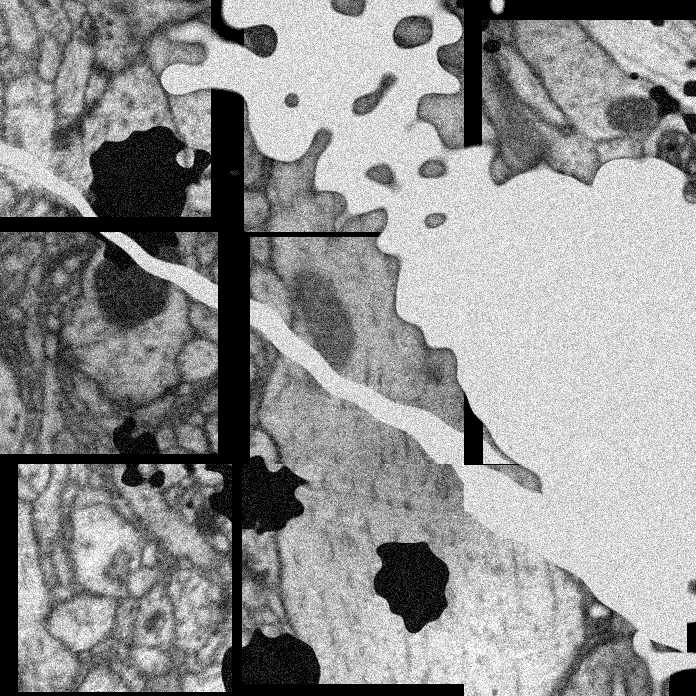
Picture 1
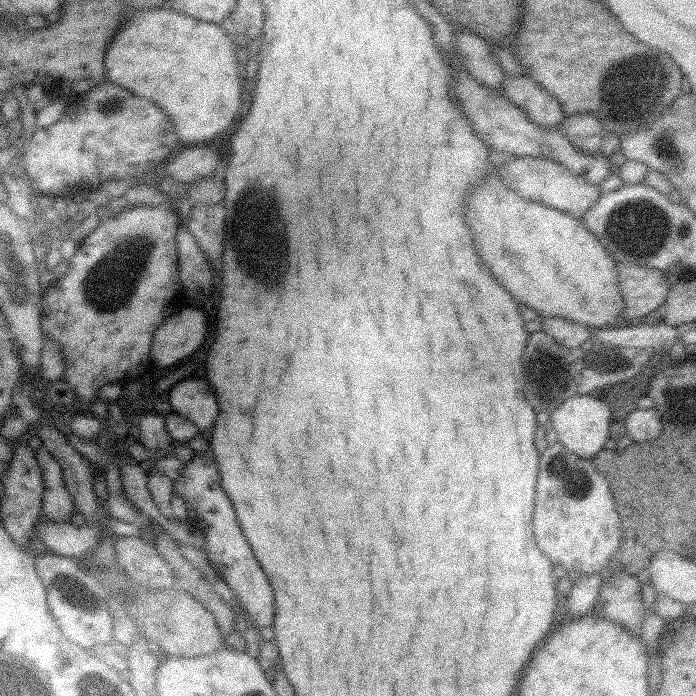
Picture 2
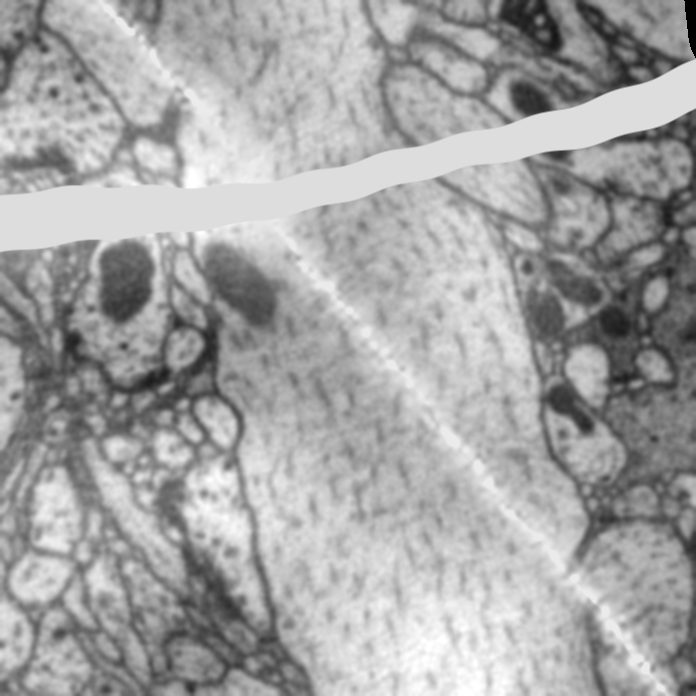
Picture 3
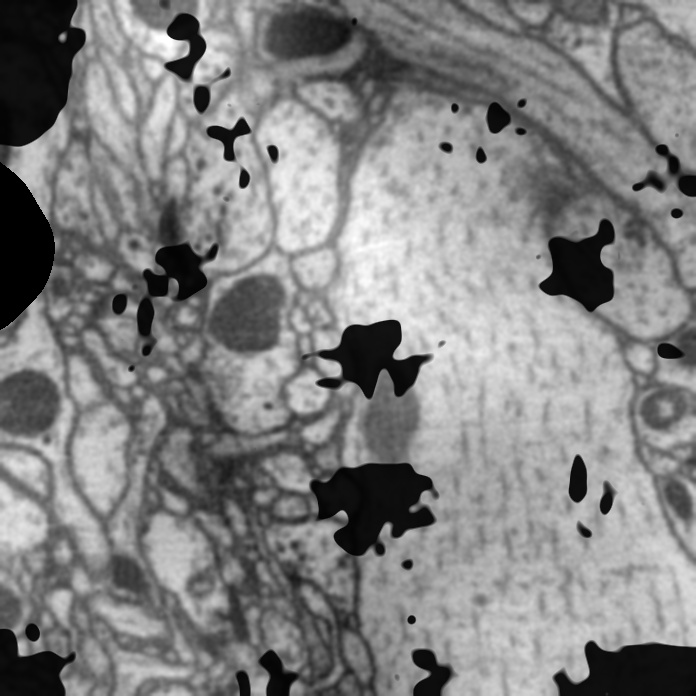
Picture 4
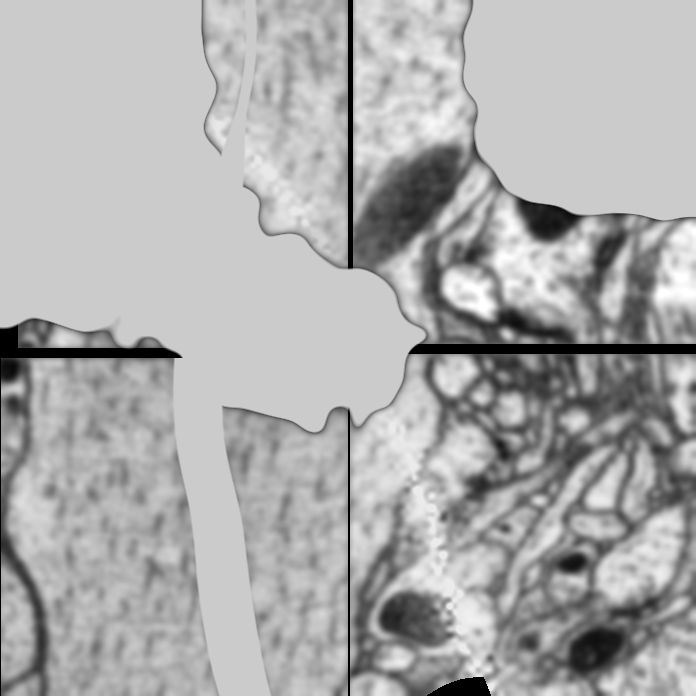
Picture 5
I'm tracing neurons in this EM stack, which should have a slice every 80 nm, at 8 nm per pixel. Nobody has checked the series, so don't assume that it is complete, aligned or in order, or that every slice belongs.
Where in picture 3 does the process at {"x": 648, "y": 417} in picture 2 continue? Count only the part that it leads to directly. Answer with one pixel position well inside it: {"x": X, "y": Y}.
{"x": 651, "y": 364}

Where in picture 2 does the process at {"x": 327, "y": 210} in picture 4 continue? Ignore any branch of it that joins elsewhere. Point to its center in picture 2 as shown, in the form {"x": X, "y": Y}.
{"x": 181, "y": 62}

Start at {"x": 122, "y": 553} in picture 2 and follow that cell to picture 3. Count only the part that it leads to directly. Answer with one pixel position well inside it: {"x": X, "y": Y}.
{"x": 158, "y": 611}

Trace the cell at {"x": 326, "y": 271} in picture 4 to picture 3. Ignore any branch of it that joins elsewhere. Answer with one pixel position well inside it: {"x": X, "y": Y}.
{"x": 156, "y": 155}

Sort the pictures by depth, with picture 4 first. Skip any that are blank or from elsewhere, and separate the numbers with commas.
4, 1, 3, 5, 2

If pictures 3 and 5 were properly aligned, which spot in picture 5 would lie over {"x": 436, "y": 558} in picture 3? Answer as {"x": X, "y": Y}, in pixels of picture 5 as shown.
{"x": 181, "y": 531}

